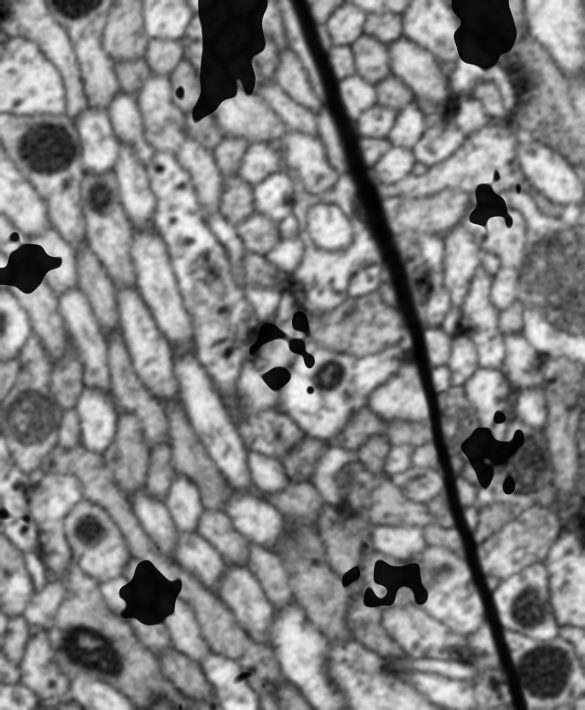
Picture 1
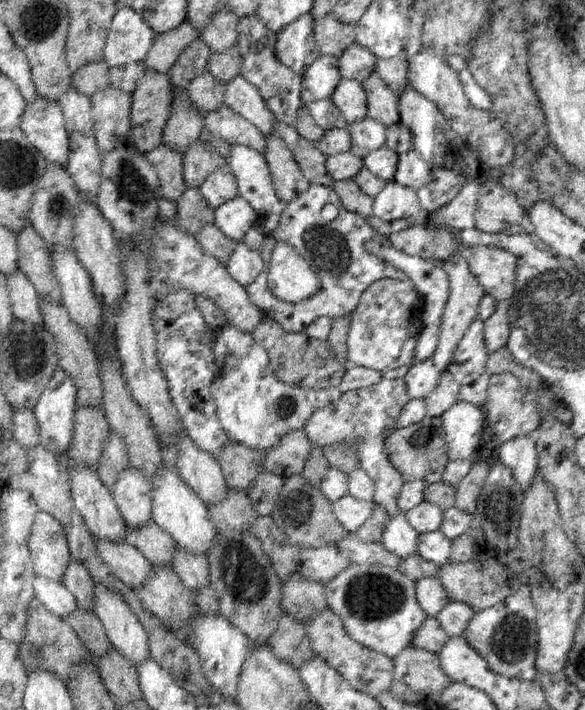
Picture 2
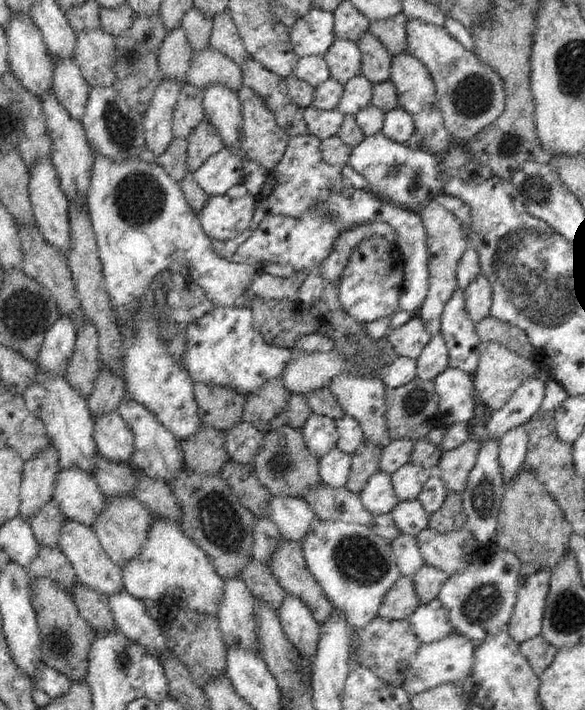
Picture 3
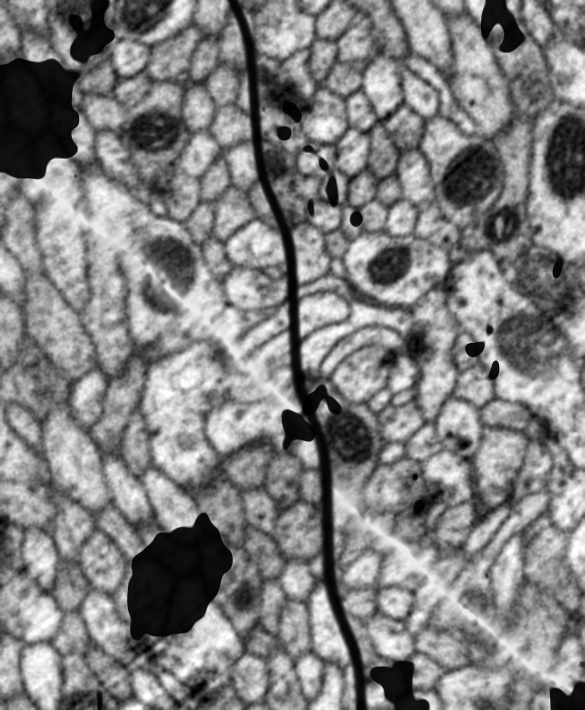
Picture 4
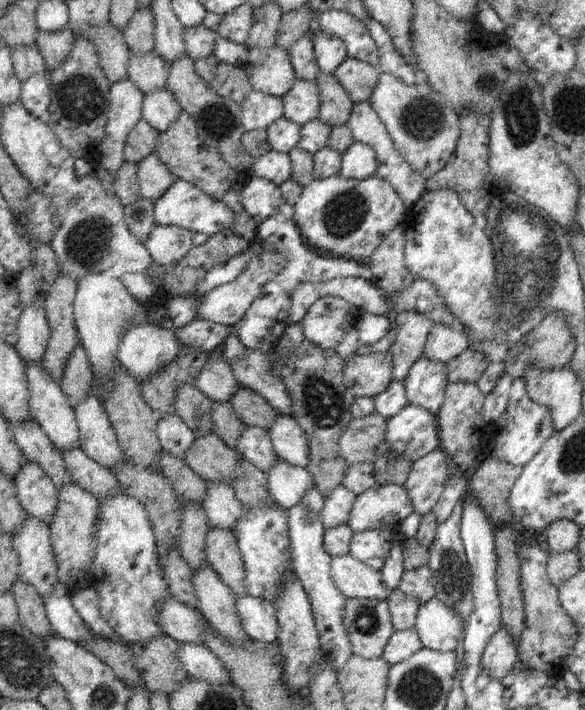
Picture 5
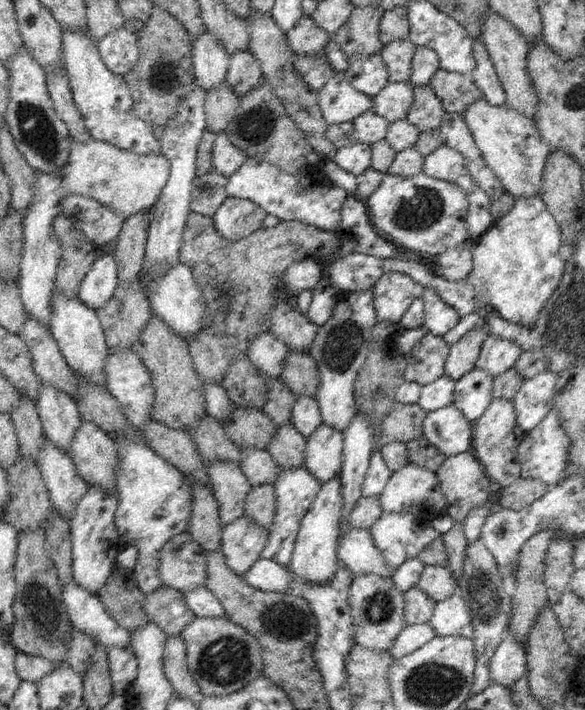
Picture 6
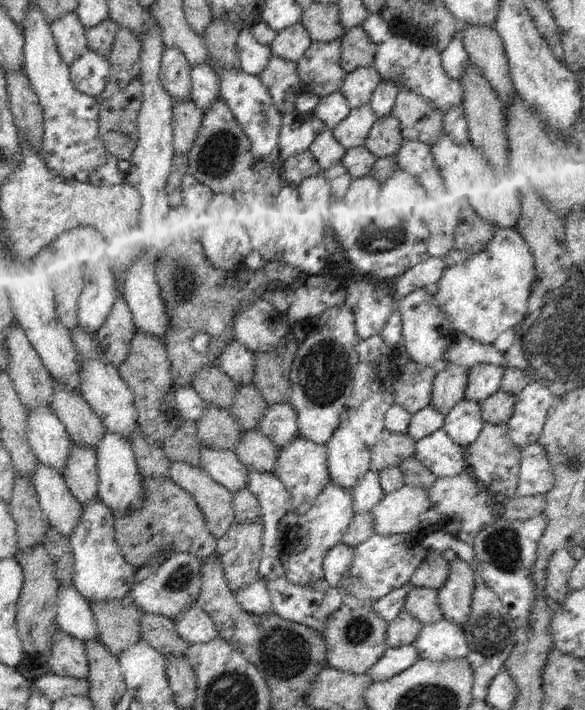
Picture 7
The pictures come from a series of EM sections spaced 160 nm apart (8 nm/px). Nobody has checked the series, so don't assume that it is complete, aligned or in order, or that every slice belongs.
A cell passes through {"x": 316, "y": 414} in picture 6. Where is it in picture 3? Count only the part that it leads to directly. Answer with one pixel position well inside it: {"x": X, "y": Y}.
{"x": 321, "y": 435}

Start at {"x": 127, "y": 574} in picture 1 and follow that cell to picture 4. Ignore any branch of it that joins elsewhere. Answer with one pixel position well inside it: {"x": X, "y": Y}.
{"x": 71, "y": 585}

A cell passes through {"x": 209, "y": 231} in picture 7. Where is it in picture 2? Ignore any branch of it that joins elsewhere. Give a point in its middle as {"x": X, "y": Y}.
{"x": 245, "y": 265}

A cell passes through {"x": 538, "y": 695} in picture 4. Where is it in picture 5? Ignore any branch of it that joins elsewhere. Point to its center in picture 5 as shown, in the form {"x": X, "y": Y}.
{"x": 501, "y": 654}

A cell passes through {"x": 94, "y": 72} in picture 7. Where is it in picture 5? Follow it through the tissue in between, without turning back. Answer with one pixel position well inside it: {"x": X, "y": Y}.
{"x": 35, "y": 96}

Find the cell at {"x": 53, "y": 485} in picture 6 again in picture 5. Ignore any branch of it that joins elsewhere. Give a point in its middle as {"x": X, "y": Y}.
{"x": 32, "y": 541}

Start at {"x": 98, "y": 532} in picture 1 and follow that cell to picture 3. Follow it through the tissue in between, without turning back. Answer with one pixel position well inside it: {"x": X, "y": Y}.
{"x": 39, "y": 477}

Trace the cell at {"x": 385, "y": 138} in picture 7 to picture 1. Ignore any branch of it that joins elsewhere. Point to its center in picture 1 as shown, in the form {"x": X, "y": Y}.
{"x": 372, "y": 63}

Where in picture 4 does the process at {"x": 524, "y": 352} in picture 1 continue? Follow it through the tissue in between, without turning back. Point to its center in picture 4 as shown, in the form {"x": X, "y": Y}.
{"x": 496, "y": 466}

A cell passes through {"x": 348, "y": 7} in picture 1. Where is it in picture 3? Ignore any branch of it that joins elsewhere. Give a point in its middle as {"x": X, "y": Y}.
{"x": 350, "y": 23}

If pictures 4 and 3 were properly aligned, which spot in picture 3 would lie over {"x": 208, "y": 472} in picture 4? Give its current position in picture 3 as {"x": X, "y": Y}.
{"x": 173, "y": 385}

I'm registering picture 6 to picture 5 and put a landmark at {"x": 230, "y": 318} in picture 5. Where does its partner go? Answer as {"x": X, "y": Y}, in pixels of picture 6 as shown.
{"x": 298, "y": 297}

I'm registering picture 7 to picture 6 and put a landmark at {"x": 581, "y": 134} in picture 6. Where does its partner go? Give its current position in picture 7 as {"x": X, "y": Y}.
{"x": 545, "y": 156}

